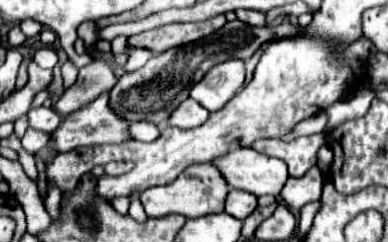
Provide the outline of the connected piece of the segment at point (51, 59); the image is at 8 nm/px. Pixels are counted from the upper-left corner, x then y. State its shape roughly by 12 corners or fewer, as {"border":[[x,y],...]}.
{"border":[[43,46],[35,52],[41,68],[53,68],[57,64],[55,50]]}

